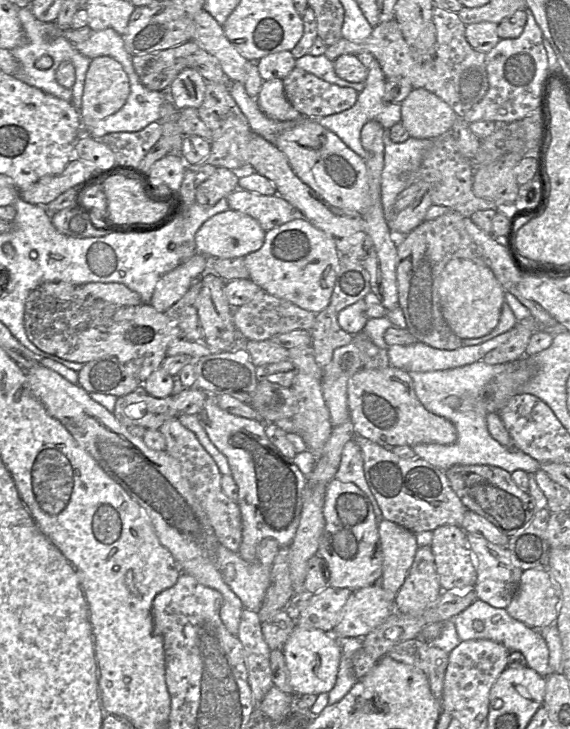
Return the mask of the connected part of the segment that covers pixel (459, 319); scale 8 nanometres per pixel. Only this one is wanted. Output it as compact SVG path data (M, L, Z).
M468 259L450 260L441 272L438 294L441 312L446 323L461 339L485 336L492 332L499 323L502 305L505 302L505 292L487 265L478 265Z

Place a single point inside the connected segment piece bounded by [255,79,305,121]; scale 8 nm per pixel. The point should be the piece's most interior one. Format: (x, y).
(272, 101)

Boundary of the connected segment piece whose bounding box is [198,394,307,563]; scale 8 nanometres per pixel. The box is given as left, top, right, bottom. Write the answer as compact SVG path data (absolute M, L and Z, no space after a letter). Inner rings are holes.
M208 394L198 417L211 442L226 456L230 475L238 487L237 503L242 517L238 554L248 563L257 562L257 547L264 538L275 539L280 547L290 547L301 519L307 477L293 459L285 457L269 440L266 422L221 409L213 394Z

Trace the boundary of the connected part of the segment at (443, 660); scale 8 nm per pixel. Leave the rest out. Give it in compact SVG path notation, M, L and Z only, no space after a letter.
M417 637L397 644L387 655L420 669L428 679L433 696L441 699L448 653Z

